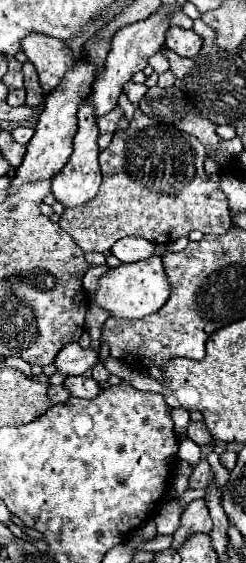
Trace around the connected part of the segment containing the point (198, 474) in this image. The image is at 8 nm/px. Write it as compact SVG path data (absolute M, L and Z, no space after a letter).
M200 460L190 476L190 488L208 488L212 482L214 482L214 472L210 464L206 460Z

